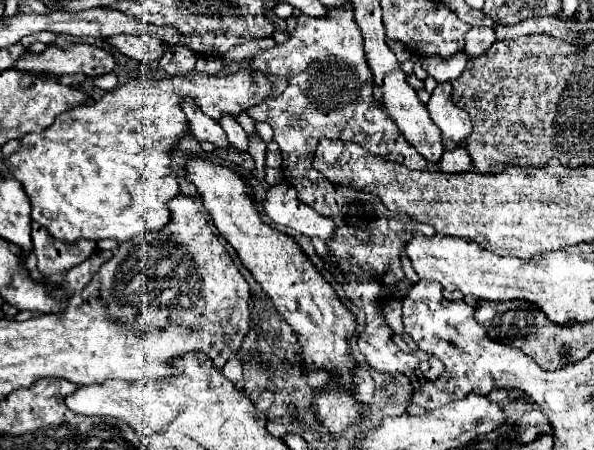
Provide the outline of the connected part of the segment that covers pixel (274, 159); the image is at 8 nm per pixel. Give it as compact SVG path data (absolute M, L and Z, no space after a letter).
M277 142L267 144L267 166L277 166L281 168L281 156L279 156L279 146Z

